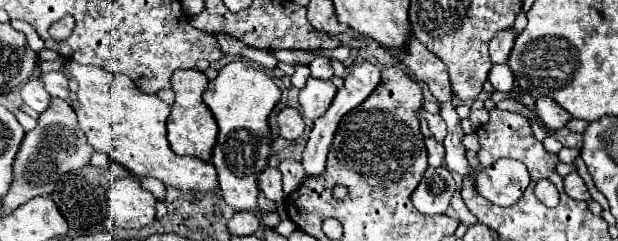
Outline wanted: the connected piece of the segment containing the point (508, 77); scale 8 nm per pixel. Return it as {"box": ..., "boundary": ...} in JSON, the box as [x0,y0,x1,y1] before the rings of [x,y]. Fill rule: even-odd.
{"box":[488,65,514,93],"boundary":[[[494,65],[492,71],[490,71],[488,81],[492,83],[492,87],[496,91],[510,93],[514,89],[514,75],[512,75],[512,71],[510,71],[508,65]]]}

